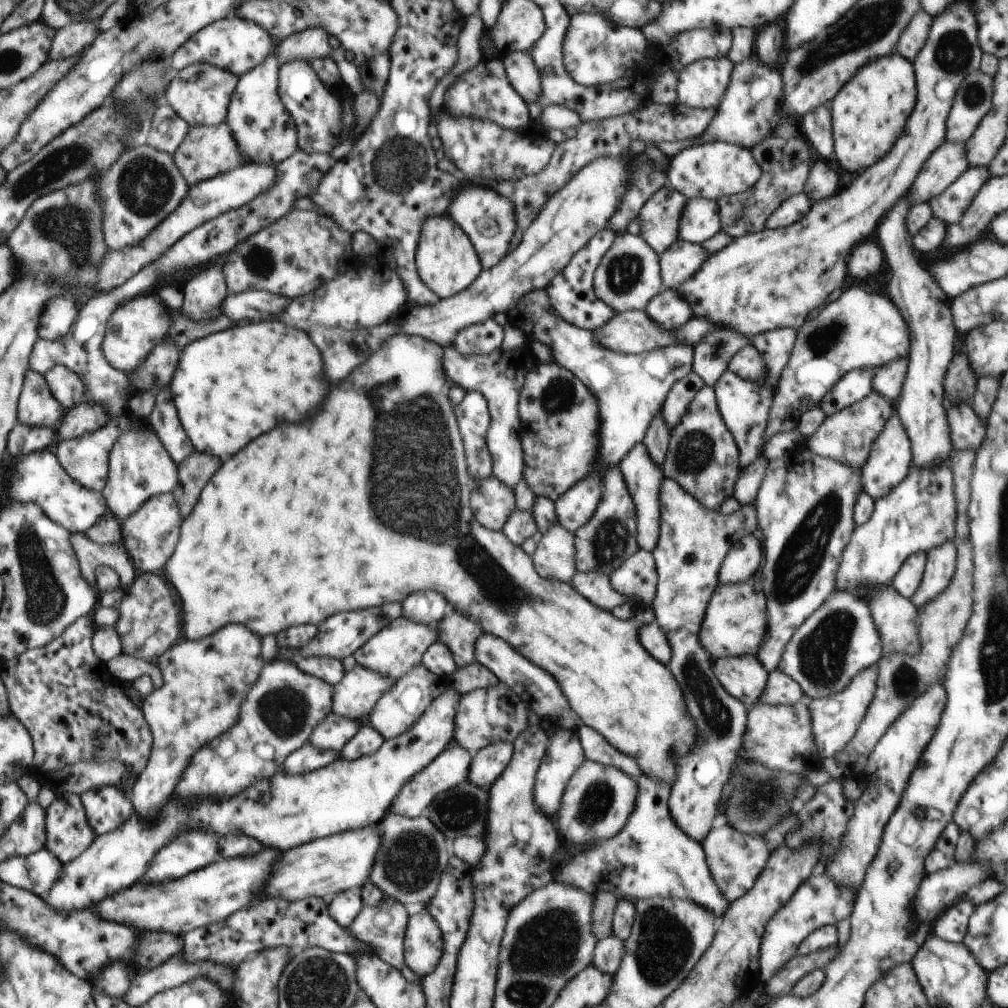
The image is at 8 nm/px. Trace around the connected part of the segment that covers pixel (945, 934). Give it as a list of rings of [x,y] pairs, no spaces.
[[[966,898],[960,899],[941,914],[932,924],[932,932],[938,938],[951,943],[962,943],[967,931],[970,915],[975,906]]]

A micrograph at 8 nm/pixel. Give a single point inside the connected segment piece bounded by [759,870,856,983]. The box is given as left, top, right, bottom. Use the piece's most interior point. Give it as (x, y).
(818, 902)

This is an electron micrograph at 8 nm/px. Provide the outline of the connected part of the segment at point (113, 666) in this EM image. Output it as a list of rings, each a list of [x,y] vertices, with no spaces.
[[[123,652],[110,659],[106,666],[109,674],[122,685],[126,682],[132,683],[133,680],[145,674],[153,678],[154,688],[160,688],[163,683],[163,674],[158,665],[125,655]]]

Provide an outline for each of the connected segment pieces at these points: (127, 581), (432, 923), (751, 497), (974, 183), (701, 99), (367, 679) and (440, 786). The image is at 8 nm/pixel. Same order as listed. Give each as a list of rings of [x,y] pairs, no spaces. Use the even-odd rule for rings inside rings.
[[[71,533],[69,539],[80,561],[82,576],[89,583],[95,580],[95,570],[99,566],[113,568],[119,573],[124,590],[135,581],[138,572],[123,545],[100,544],[90,540],[86,533]]]
[[[426,909],[409,916],[405,932],[405,964],[421,978],[438,966],[443,955],[441,928]]]
[[[760,454],[756,460],[751,462],[750,466],[740,471],[733,490],[733,497],[739,506],[755,502],[761,482],[765,480],[767,464],[768,460],[764,458],[764,454]]]
[[[987,167],[966,169],[944,192],[935,196],[928,204],[934,217],[948,224],[962,220],[966,206],[970,206],[981,186],[990,178]]]
[[[728,57],[698,59],[679,72],[677,101],[690,108],[718,108],[735,63]]]
[[[355,663],[345,671],[342,680],[333,686],[332,710],[336,715],[366,721],[377,700],[389,691],[397,680],[391,676],[380,674],[360,663]]]
[[[457,742],[451,743],[445,748],[426,768],[414,775],[396,795],[389,806],[388,813],[402,815],[408,818],[419,817],[428,814],[430,803],[442,792],[450,790],[468,780],[469,768],[472,757],[470,753]]]

